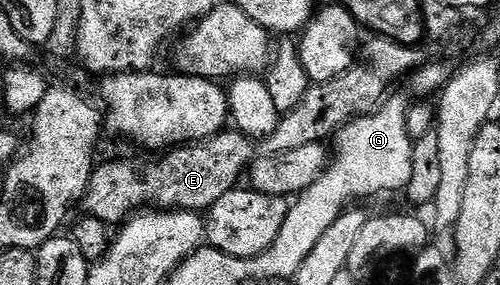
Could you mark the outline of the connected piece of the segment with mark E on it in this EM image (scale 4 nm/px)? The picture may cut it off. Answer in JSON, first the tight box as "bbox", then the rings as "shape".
{"bbox":[82,129,257,225],"shape":[[[225,129],[213,139],[193,142],[191,145],[180,145],[169,150],[157,163],[104,163],[93,170],[88,188],[82,200],[83,210],[89,215],[98,217],[109,225],[120,225],[132,218],[133,215],[145,209],[162,211],[195,211],[207,213],[226,192],[233,190],[236,183],[257,158],[257,144],[249,135],[243,135],[235,129]]]}

